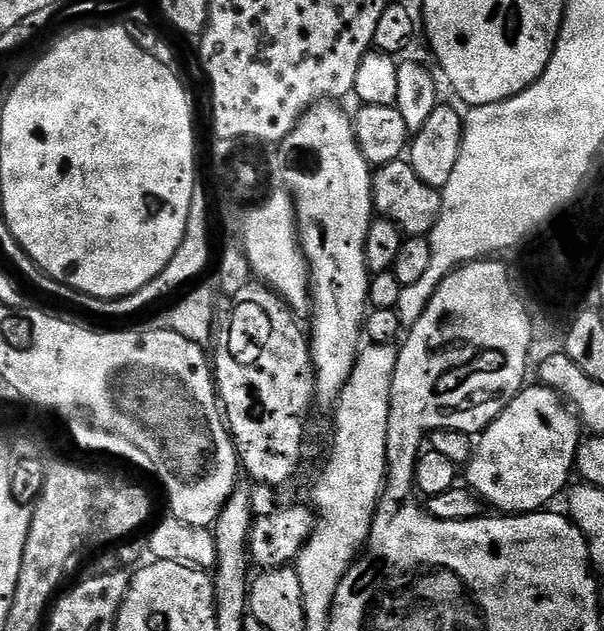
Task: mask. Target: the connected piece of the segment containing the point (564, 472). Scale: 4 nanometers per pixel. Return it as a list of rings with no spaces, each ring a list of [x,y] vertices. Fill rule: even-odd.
[[[541,384],[533,385],[534,386],[527,385],[523,388],[521,392],[504,408],[504,412],[500,412],[498,419],[496,419],[491,426],[487,426],[486,429],[482,431],[474,447],[474,455],[471,456],[470,461],[467,462],[464,467],[465,485],[473,490],[487,507],[495,506],[495,508],[498,509],[495,511],[501,512],[506,516],[533,514],[541,511],[543,508],[549,507],[546,505],[548,505],[562,489],[561,494],[567,489],[568,483],[566,484],[566,481],[569,480],[570,474],[572,478],[572,471],[575,469],[576,459],[578,457],[578,448],[580,445],[578,430],[580,431],[580,423],[577,417],[572,413],[571,407],[563,402],[562,399],[558,397],[558,393],[554,390],[549,390],[547,386]]]

